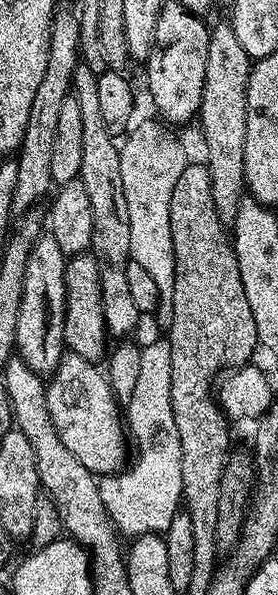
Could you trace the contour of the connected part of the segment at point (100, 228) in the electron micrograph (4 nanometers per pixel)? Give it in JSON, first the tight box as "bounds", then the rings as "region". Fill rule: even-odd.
{"bounds":[71,64,141,340],"region":[[[80,64],[75,69],[75,79],[71,82],[71,88],[73,97],[77,100],[78,107],[81,108],[84,146],[78,181],[83,183],[85,192],[89,192],[89,204],[93,212],[93,236],[89,253],[97,260],[103,322],[107,325],[107,333],[112,339],[123,340],[134,332],[135,325],[141,321],[141,315],[137,304],[133,304],[125,273],[125,268],[129,268],[132,259],[129,242],[129,211],[126,207],[125,192],[122,191],[121,182],[120,147],[111,131],[105,128],[105,120],[101,120],[97,75],[84,64]]]}

